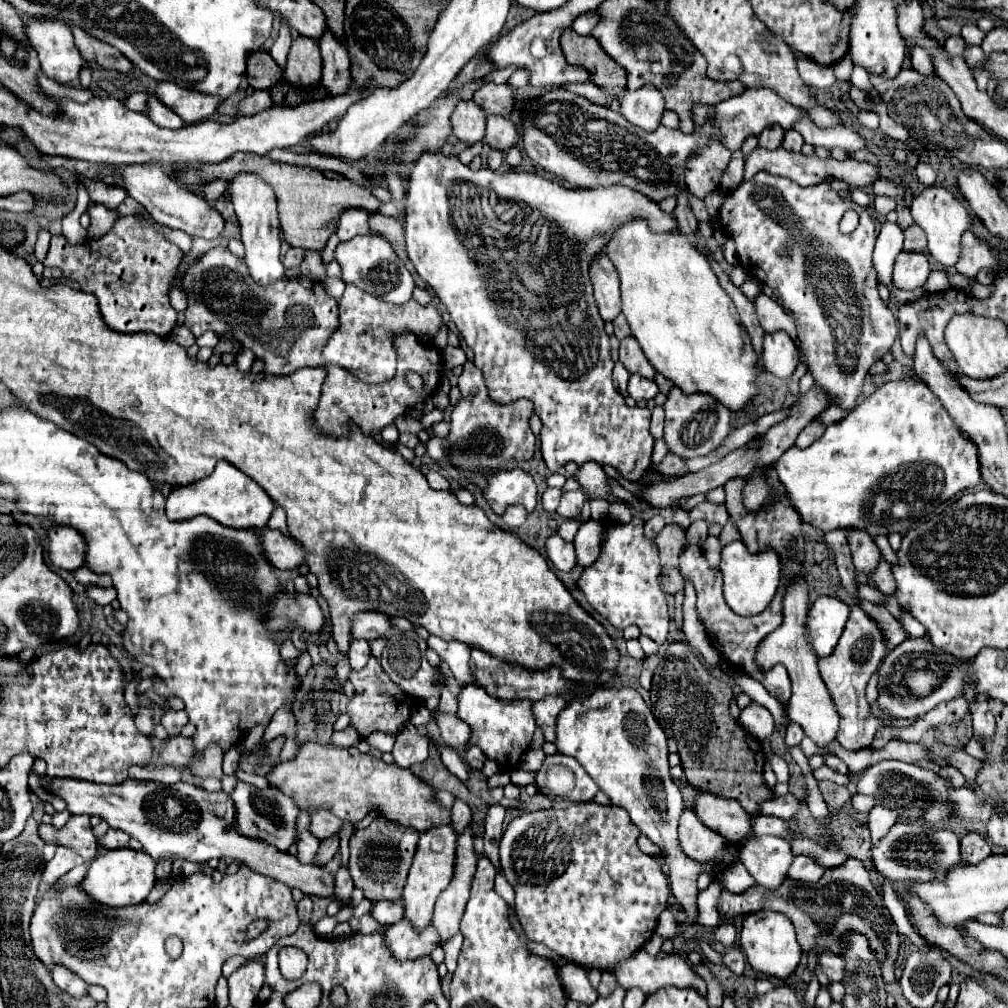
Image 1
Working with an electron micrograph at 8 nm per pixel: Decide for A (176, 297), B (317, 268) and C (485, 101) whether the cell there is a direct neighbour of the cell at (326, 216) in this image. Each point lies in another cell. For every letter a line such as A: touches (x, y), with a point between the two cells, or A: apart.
A: apart
B: touches (313, 250)
C: apart

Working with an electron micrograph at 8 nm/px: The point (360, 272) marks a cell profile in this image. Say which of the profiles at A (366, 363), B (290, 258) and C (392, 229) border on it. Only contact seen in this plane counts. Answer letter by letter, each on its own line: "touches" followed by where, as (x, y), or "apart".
A: touches (376, 296)
B: apart
C: touches (399, 257)

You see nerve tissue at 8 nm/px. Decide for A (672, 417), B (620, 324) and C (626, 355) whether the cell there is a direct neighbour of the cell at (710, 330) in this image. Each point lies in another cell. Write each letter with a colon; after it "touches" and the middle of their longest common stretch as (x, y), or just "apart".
A: touches (704, 394)
B: touches (626, 321)
C: touches (644, 354)

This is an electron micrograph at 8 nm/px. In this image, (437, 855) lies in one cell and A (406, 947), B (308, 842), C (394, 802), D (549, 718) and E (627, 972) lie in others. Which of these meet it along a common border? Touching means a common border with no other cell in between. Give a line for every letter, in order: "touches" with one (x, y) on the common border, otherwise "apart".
A: touches (414, 924)
B: apart
C: touches (436, 826)
D: apart
E: apart

